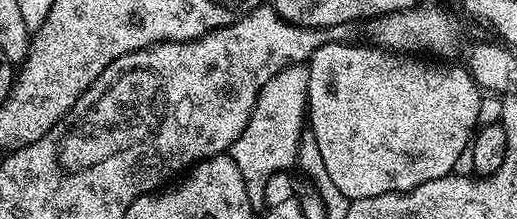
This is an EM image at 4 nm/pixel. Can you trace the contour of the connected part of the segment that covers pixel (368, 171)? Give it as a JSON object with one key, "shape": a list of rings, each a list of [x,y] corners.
{"shape":[[[349,41],[325,42],[308,59],[308,84],[306,85],[306,105],[308,107],[308,130],[315,134],[317,147],[320,148],[321,159],[332,176],[333,183],[348,199],[363,198],[364,196],[380,196],[388,192],[408,192],[420,184],[428,184],[428,180],[442,178],[445,174],[454,173],[454,165],[464,152],[466,146],[471,145],[479,125],[480,102],[483,91],[474,83],[474,77],[470,75],[465,65],[445,66],[442,60],[427,60],[422,56],[400,54],[392,50],[384,50],[380,46],[365,44],[366,46],[350,46]]]}

